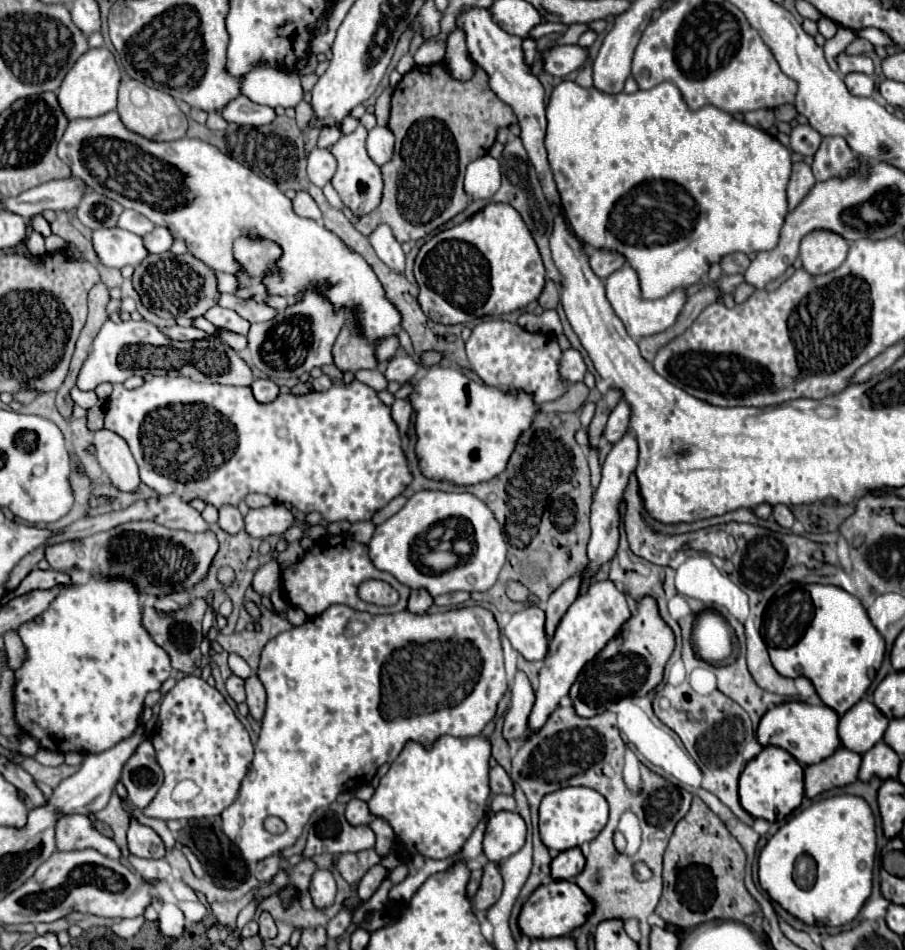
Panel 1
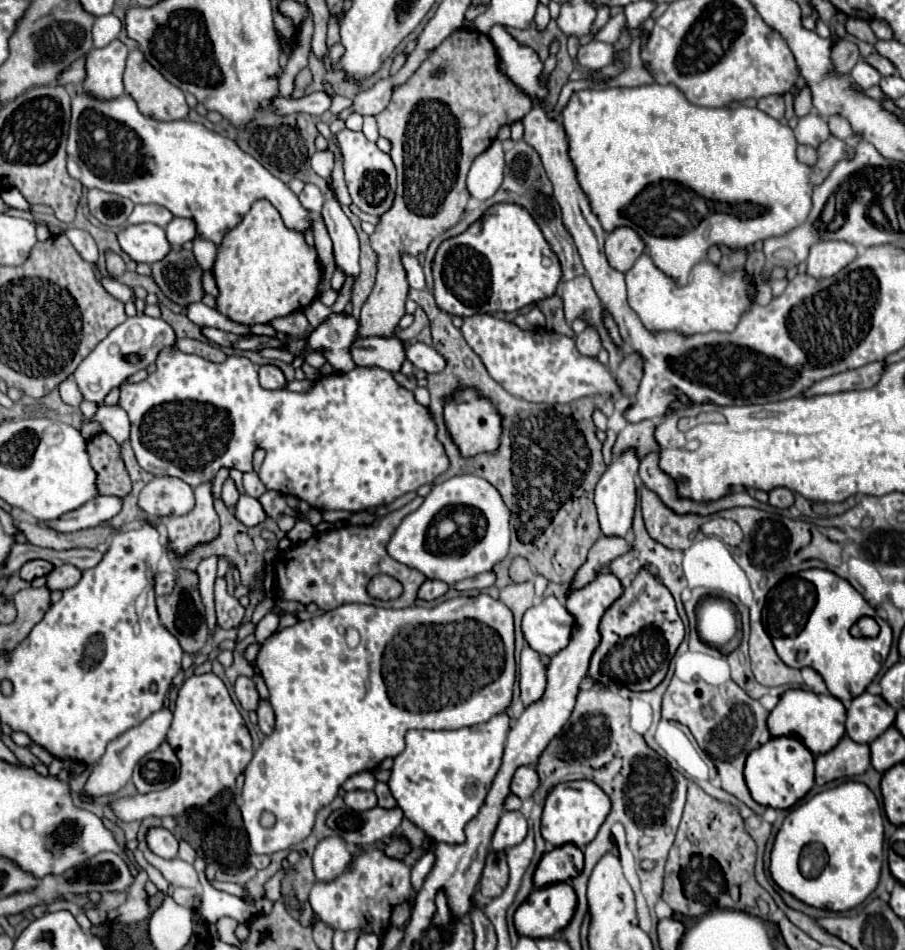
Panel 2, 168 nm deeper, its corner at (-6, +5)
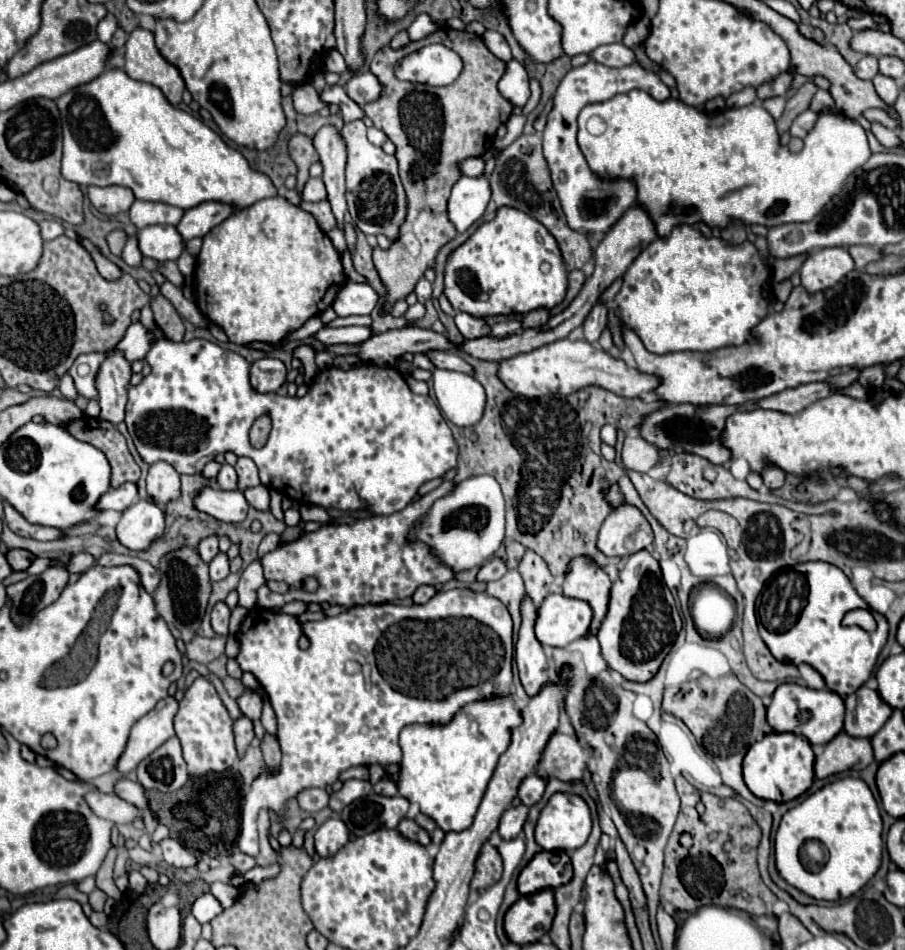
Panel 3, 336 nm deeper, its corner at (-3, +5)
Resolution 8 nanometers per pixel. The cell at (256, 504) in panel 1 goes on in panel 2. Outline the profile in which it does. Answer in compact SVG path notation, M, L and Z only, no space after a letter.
M245 472L243 474L243 488L245 488L245 494L253 496L253 498L259 498L267 488L261 484L257 472Z

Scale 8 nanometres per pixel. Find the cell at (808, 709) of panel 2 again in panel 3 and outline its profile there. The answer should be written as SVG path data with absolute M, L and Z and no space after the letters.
M780 684L768 706L768 724L774 732L794 732L804 736L814 746L828 744L838 732L842 732L844 700L830 690L812 690L800 684Z

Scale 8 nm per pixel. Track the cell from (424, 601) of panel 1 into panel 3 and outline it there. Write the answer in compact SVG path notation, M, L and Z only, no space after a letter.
M420 586L420 588L414 592L412 600L414 600L414 604L426 604L434 594L436 594L436 588L434 588L434 586Z

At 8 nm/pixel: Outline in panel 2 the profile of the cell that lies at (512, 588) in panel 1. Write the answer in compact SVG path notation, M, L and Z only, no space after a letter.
M515 556L509 564L509 576L513 582L527 582L527 580L533 580L533 570L527 562L527 558L523 556Z

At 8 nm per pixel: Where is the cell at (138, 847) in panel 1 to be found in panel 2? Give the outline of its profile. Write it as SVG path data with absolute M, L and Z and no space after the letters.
M151 828L147 834L147 844L157 856L167 860L175 858L179 850L179 840L165 828Z

